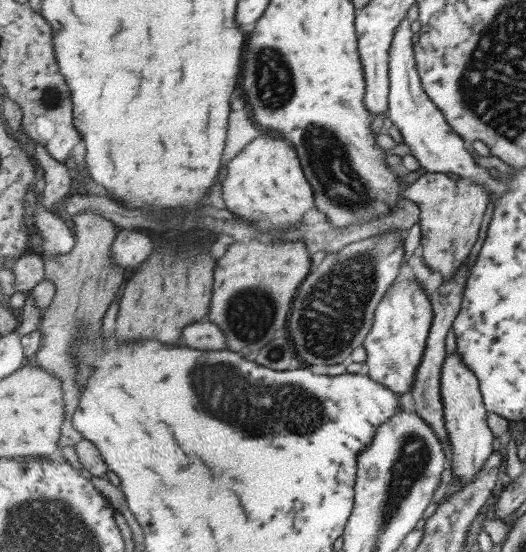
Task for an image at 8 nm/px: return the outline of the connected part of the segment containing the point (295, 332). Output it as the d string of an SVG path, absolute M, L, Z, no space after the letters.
M396 228L394 232L382 231L378 235L352 242L336 254L330 252L313 268L297 292L296 299L293 301L293 310L289 316L290 322L288 322L296 350L304 358L302 364L309 366L342 364L342 362L348 362L350 354L358 346L363 346L373 327L378 304L403 273L401 264L404 258L404 237L403 232Z

